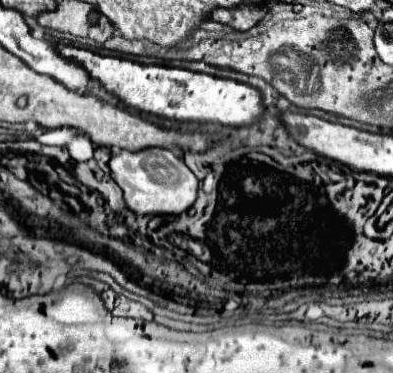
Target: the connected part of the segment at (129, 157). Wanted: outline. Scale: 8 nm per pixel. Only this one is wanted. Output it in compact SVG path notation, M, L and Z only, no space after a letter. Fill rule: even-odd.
M147 148L141 152L121 150L119 154L111 156L109 168L113 180L123 190L127 208L139 216L159 216L159 214L177 216L187 212L197 198L199 182L195 174L171 150L165 148Z

